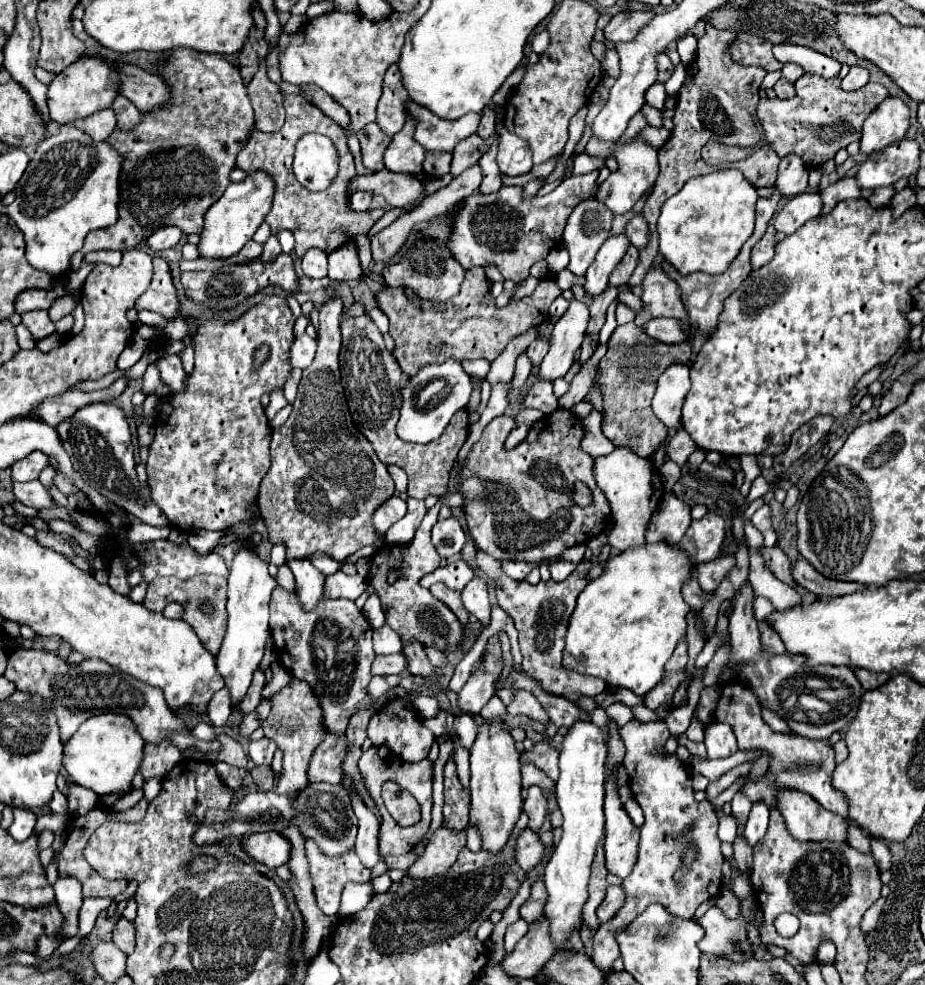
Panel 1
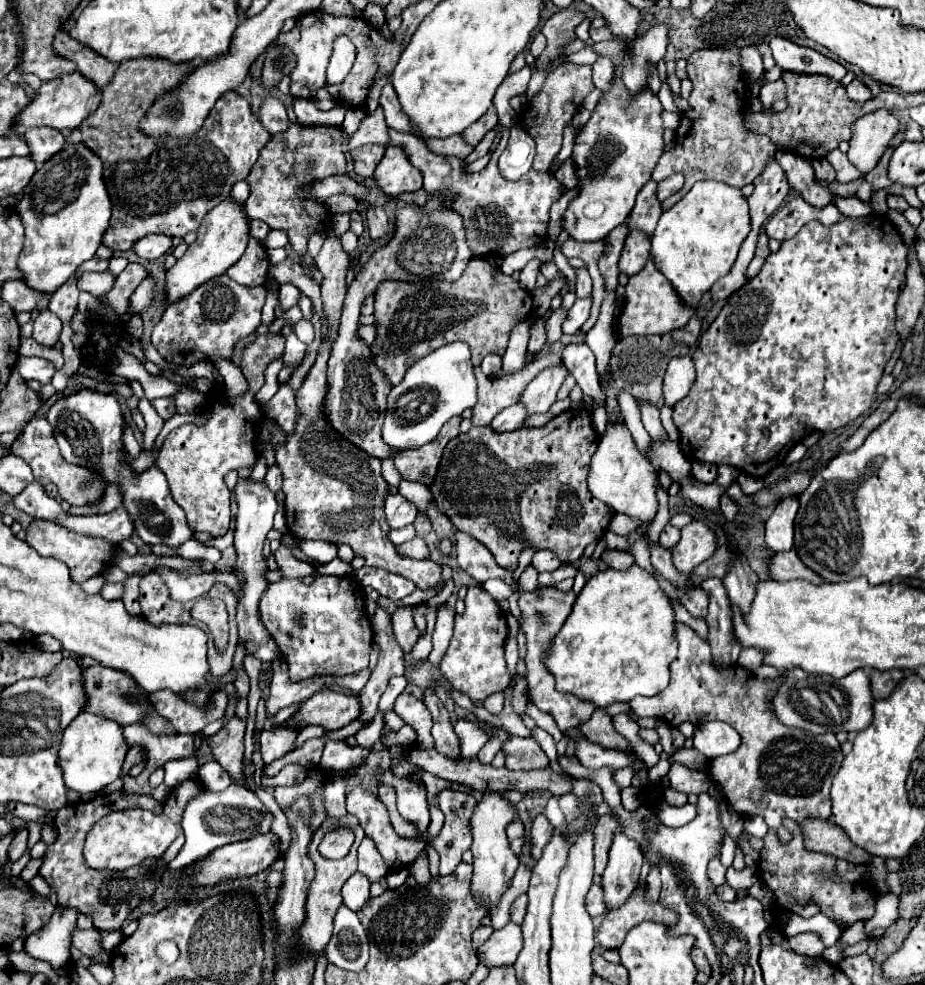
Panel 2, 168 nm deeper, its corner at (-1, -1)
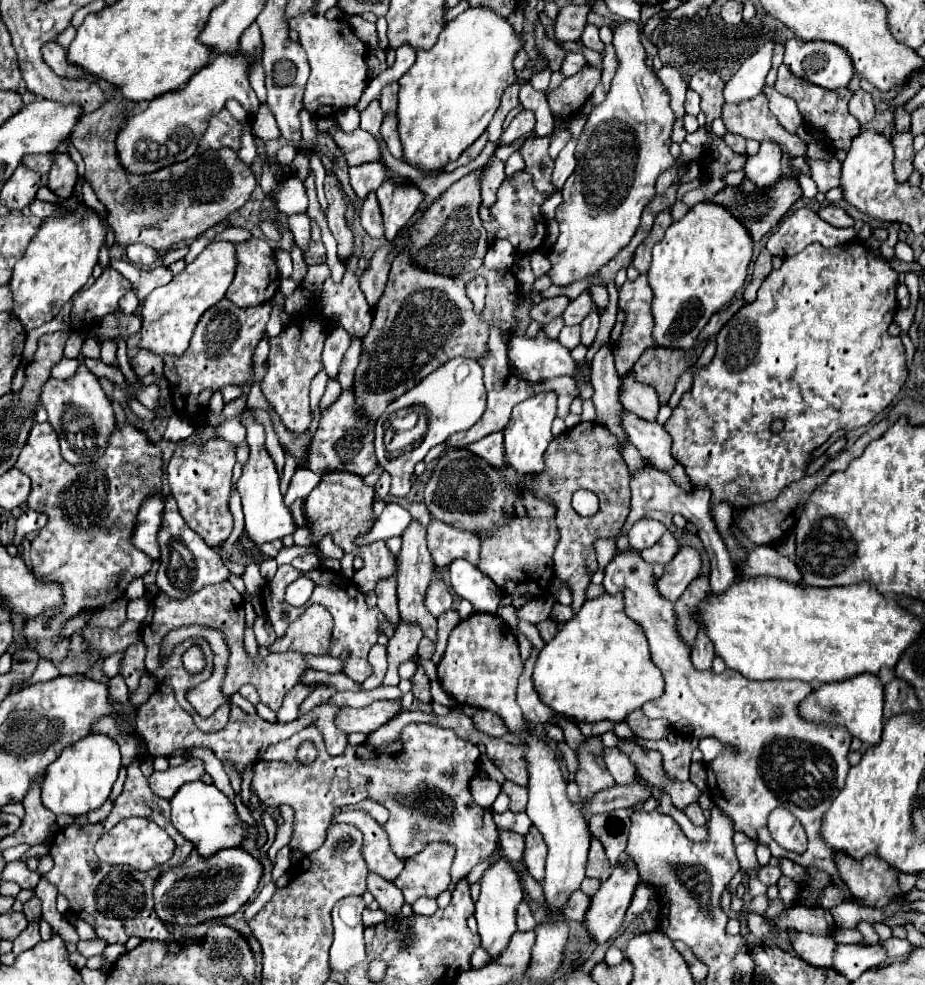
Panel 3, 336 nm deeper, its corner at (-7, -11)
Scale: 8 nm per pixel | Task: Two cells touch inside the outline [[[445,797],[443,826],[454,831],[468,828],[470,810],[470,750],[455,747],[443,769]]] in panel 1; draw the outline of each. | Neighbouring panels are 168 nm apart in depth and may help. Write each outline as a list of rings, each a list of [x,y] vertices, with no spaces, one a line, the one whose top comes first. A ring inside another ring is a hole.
[[[455,747],[452,753],[452,760],[456,763],[456,772],[458,773],[461,784],[464,788],[469,788],[470,784],[470,750],[463,747]]]
[[[449,756],[445,763],[443,779],[445,779],[443,826],[454,829],[454,831],[466,830],[469,821],[470,791],[461,784],[452,756]]]

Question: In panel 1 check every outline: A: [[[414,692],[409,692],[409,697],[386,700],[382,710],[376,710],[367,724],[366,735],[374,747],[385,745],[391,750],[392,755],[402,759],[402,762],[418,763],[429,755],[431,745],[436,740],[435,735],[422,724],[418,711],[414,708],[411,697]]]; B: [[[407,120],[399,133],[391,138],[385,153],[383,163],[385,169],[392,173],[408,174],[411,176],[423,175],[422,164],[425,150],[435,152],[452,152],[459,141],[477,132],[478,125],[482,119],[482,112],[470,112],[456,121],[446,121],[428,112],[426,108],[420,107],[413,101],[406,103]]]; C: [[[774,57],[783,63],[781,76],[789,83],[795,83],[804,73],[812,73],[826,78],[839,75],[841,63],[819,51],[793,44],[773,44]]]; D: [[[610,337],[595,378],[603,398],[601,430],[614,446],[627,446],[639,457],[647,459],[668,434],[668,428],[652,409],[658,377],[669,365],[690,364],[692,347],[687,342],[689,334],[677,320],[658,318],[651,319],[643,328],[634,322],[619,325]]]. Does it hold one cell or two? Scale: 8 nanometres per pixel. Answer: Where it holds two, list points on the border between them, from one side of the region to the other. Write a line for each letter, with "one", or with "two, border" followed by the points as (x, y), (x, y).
A: one
B: two, border (407, 120), (410, 119), (413, 123), (412, 136), (426, 149)
C: two, border (783, 64), (786, 62), (796, 63), (805, 72)
D: two, border (641, 328), (652, 338), (661, 342), (676, 343), (686, 341)

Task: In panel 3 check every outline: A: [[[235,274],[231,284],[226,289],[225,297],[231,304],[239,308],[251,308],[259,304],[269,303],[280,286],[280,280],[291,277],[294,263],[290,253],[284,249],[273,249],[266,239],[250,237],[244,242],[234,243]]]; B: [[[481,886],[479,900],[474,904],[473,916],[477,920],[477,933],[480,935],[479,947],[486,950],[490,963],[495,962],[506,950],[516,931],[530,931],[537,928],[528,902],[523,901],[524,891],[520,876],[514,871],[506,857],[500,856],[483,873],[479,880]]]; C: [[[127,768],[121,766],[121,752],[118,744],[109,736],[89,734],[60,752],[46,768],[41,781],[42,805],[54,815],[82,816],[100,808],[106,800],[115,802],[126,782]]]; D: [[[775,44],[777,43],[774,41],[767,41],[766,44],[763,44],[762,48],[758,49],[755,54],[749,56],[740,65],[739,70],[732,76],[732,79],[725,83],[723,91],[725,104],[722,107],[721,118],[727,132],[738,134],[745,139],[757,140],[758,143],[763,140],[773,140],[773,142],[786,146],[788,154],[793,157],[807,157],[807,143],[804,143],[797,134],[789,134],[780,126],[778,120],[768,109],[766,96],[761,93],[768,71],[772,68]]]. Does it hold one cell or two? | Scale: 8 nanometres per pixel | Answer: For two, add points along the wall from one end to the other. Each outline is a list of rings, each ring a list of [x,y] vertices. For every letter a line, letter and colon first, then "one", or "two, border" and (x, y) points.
A: two, border (275, 249), (273, 258), (280, 278)
B: two, border (522, 900), (514, 908), (517, 930)
C: two, border (121, 766), (115, 781), (111, 785), (108, 798)
D: two, border (761, 93), (736, 103), (725, 103)

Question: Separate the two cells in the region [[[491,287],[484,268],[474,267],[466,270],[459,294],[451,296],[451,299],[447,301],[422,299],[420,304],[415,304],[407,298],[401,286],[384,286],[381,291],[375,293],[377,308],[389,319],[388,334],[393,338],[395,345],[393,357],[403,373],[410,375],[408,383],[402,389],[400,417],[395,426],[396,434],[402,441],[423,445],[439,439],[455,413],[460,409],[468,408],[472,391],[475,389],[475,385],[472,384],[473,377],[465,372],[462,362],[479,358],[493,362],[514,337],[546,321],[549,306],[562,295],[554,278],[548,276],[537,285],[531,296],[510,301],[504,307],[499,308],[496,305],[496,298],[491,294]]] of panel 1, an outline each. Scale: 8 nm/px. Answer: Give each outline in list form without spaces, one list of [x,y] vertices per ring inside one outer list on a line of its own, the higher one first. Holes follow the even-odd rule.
[[[474,267],[466,270],[459,294],[447,301],[422,299],[420,304],[415,304],[401,286],[384,286],[377,291],[374,295],[377,308],[389,319],[388,334],[395,345],[392,354],[403,373],[413,376],[425,365],[443,363],[450,358],[462,362],[482,358],[493,362],[514,337],[546,321],[549,306],[562,295],[554,278],[548,276],[531,296],[499,308],[491,287],[484,268]]]
[[[455,358],[447,359],[443,363],[425,365],[417,374],[410,376],[402,389],[400,417],[395,426],[399,439],[421,445],[439,439],[455,413],[468,408],[472,391],[475,389],[472,380],[473,377],[465,372],[462,361]]]

